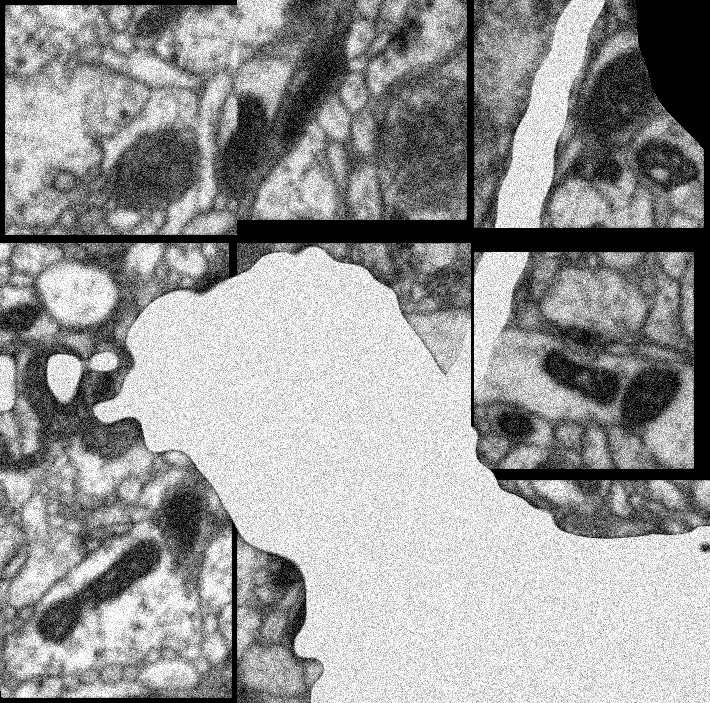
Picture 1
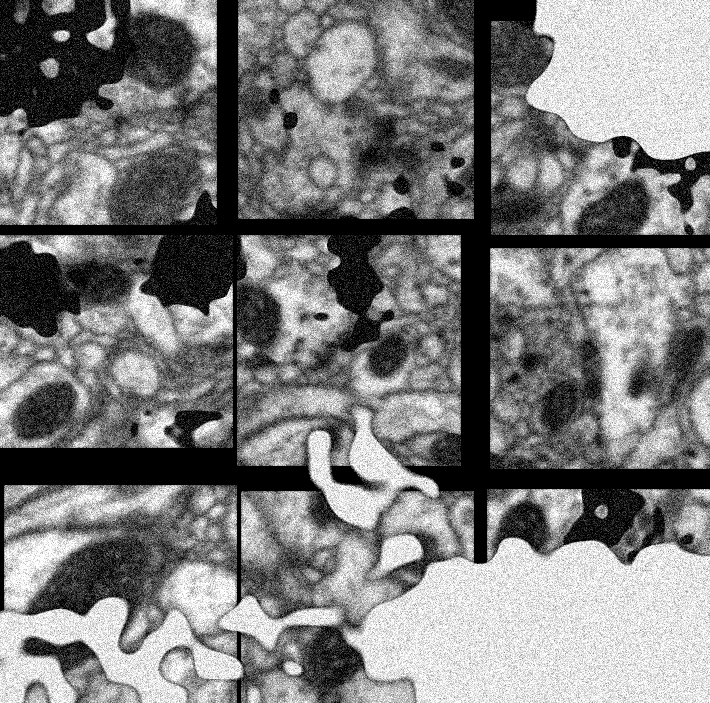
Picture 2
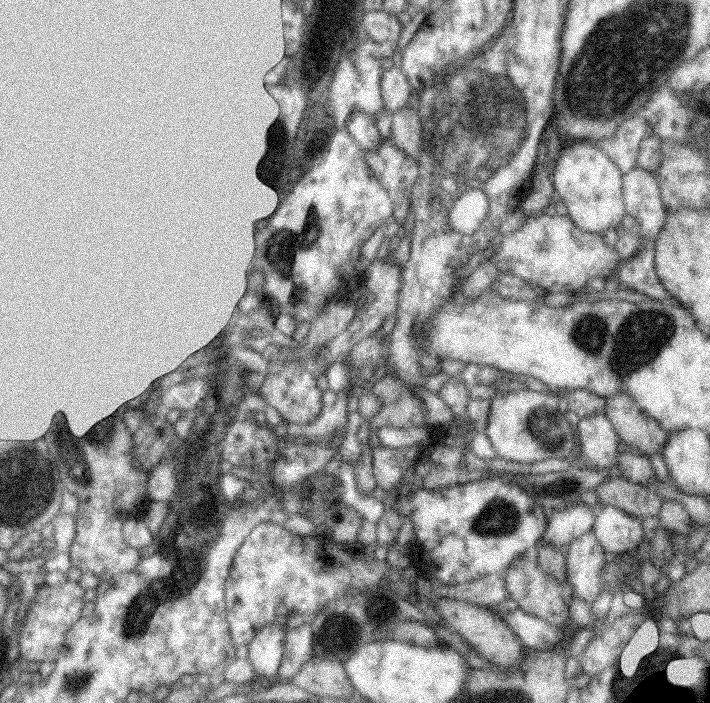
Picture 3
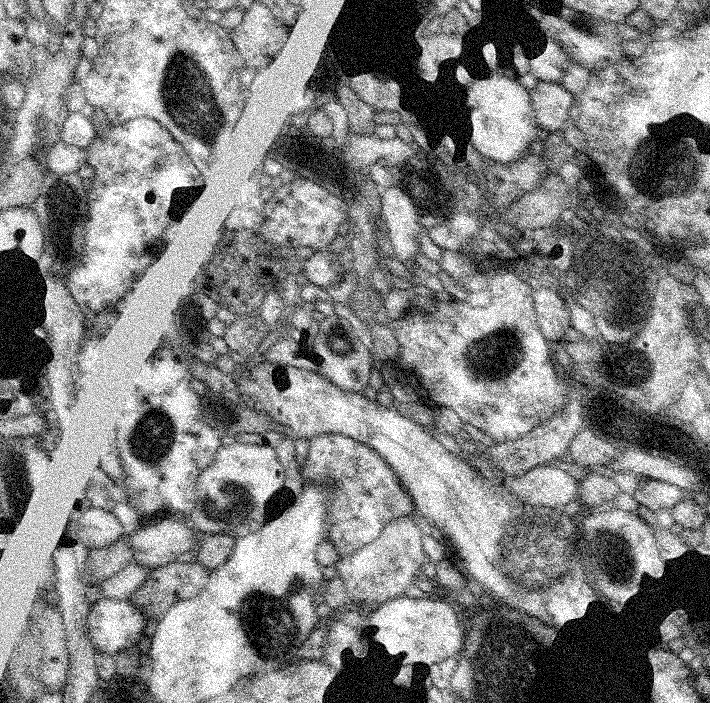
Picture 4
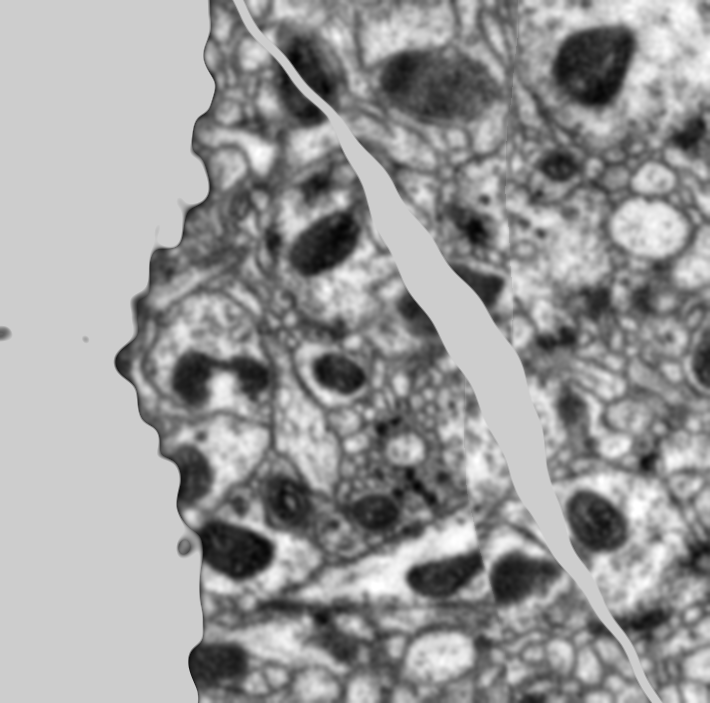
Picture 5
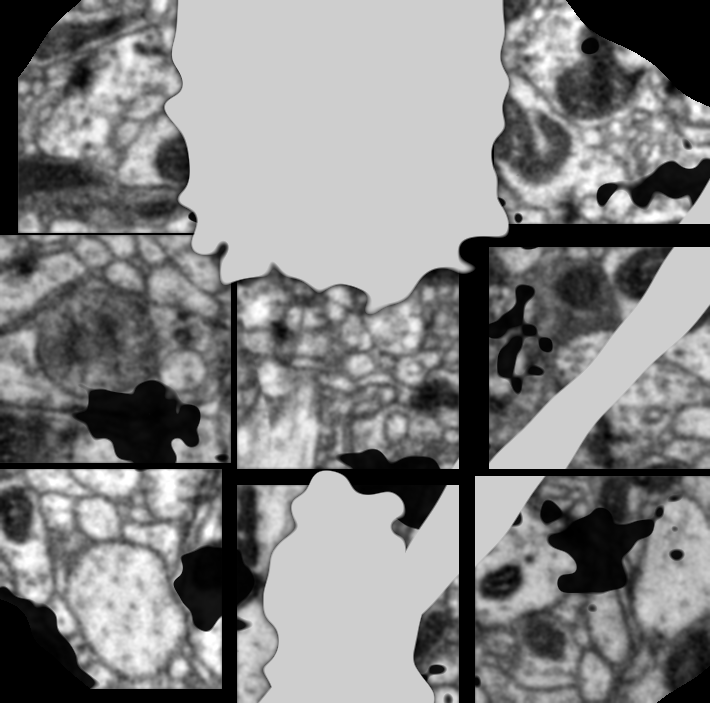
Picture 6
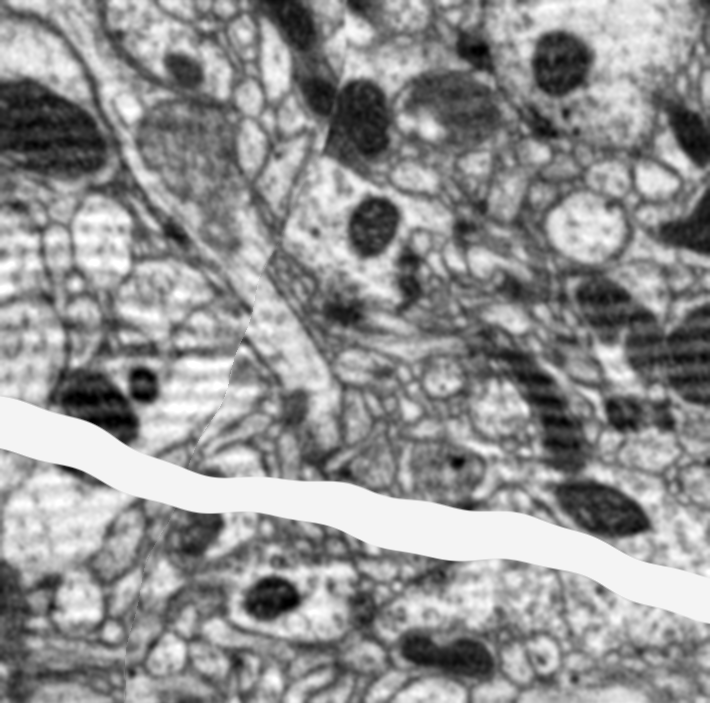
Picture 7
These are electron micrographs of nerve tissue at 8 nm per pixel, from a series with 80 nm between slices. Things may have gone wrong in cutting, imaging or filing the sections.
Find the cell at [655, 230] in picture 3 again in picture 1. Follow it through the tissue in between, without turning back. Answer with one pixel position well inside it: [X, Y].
[672, 256]

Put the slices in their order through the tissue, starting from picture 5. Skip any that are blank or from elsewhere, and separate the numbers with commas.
5, 2, 4, 7, 3, 6, 1

